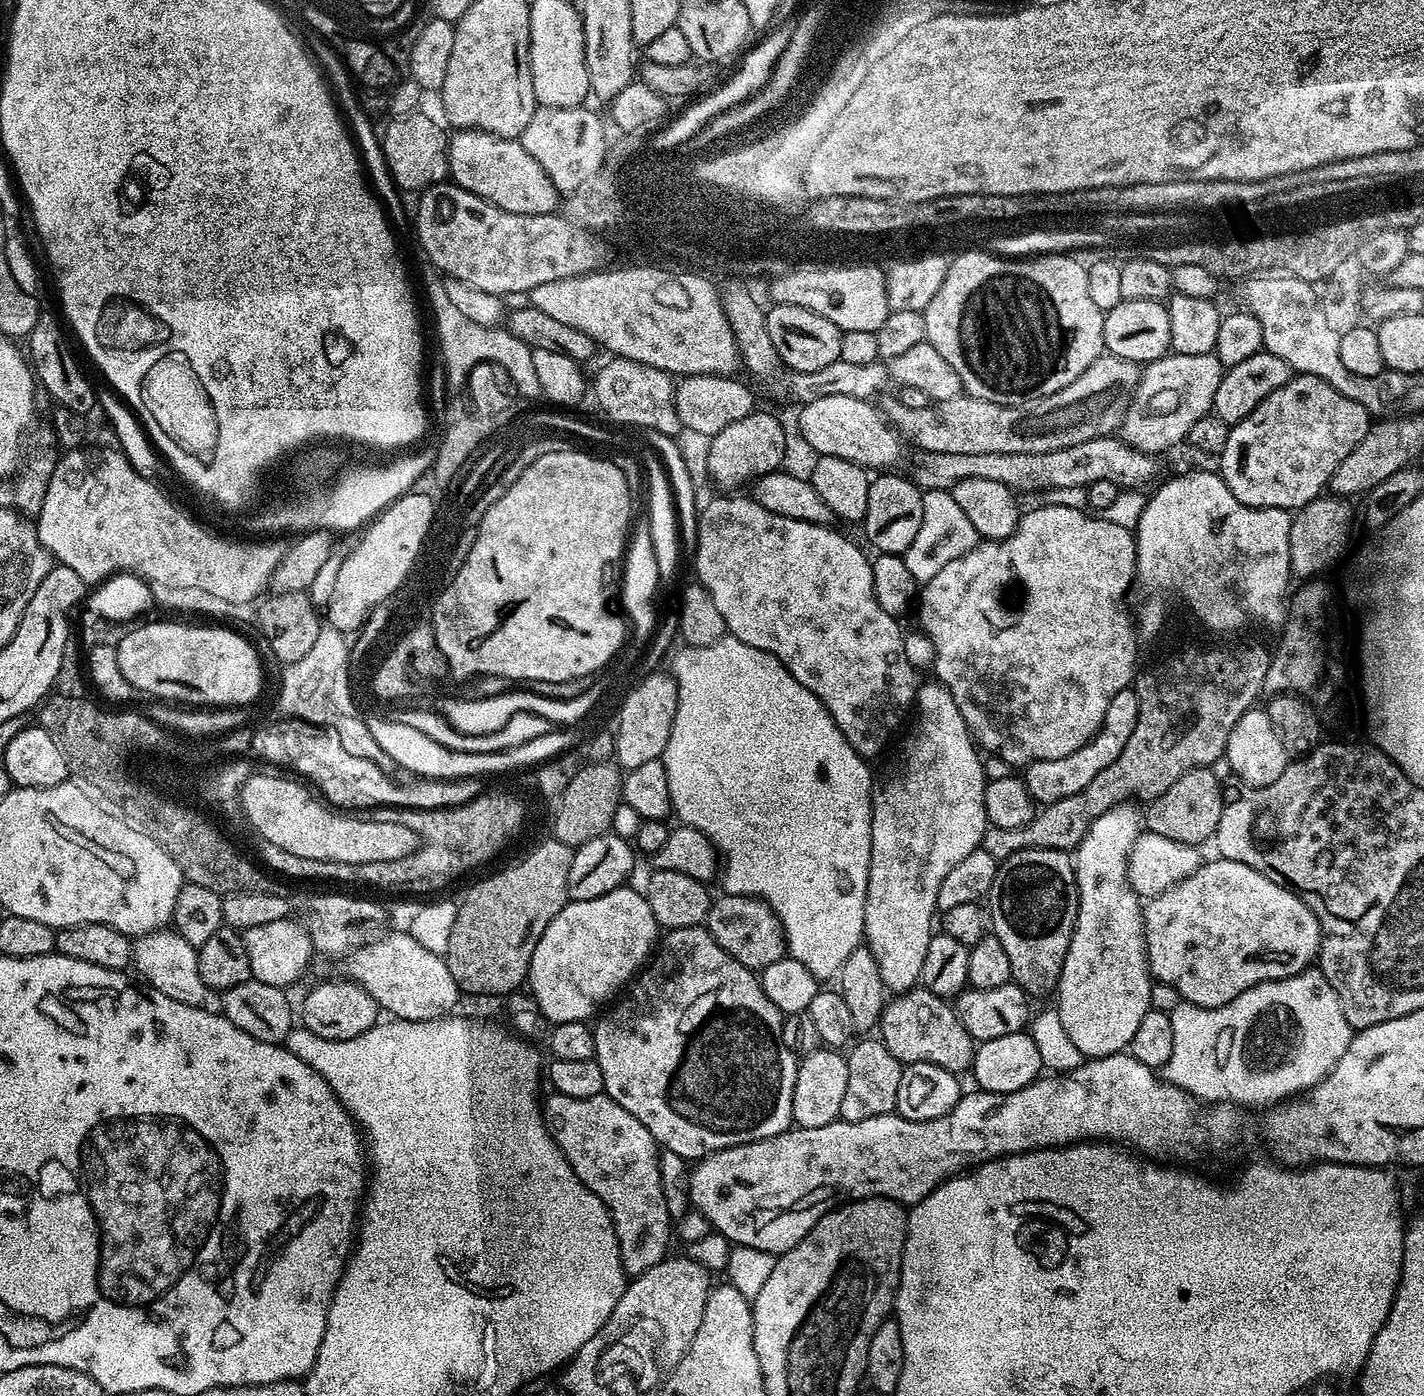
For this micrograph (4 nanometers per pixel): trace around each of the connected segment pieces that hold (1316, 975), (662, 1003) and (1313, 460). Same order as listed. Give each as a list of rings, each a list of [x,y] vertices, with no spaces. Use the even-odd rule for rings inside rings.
[[[1318,970],[1300,972],[1298,975],[1291,976],[1285,980],[1263,980],[1260,984],[1255,984],[1250,990],[1238,994],[1238,998],[1234,998],[1226,1006],[1199,1008],[1193,1004],[1181,1002],[1170,1015],[1174,1026],[1174,1051],[1170,1053],[1170,1062],[1166,1062],[1166,1066],[1162,1070],[1163,1079],[1182,1090],[1186,1090],[1201,1102],[1223,1102],[1239,1106],[1241,1109],[1260,1108],[1259,1110],[1264,1110],[1273,1104],[1279,1104],[1281,1100],[1290,1100],[1293,1096],[1307,1092],[1309,1088],[1312,1088],[1318,1082],[1322,1082],[1330,1075],[1338,1062],[1338,1058],[1342,1058],[1342,1054],[1346,1054],[1346,1046],[1350,1046],[1354,1035],[1350,1022],[1346,1022],[1346,1014],[1342,1014],[1342,1006],[1338,1002],[1338,994]]]
[[[707,927],[674,928],[665,931],[654,955],[647,961],[643,971],[631,981],[627,991],[595,1021],[596,1055],[594,1059],[598,1062],[598,1066],[602,1066],[604,1092],[614,1102],[618,1102],[618,1106],[622,1106],[622,1110],[630,1110],[630,1114],[634,1114],[634,1118],[638,1118],[638,1122],[642,1122],[642,1126],[646,1126],[646,1130],[650,1130],[650,1134],[661,1149],[674,1150],[674,1154],[678,1154],[689,1162],[699,1161],[712,1152],[730,1146],[758,1142],[762,1138],[774,1138],[774,1134],[787,1132],[794,1124],[792,1099],[794,1098],[798,1057],[788,1049],[786,1042],[782,1040],[784,1018],[785,1015],[778,1010],[778,1006],[774,1006],[774,1002],[770,1002],[770,998],[766,998],[757,973],[751,968],[742,966],[742,962],[730,958],[730,954],[726,954],[726,950],[722,950],[722,946],[718,946],[718,942],[714,942]]]
[[[1296,374],[1286,386],[1274,390],[1274,394],[1264,399],[1249,416],[1229,427],[1226,446],[1218,453],[1218,471],[1230,494],[1246,506],[1299,510],[1329,487],[1342,458],[1366,438],[1369,427],[1369,414],[1358,406],[1358,402],[1338,394],[1338,390],[1322,378]]]

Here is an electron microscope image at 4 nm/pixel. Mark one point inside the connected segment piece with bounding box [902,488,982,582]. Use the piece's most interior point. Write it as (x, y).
(945, 533)

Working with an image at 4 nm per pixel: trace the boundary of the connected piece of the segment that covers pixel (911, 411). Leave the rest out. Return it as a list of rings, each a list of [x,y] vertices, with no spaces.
[[[1105,354],[1086,366],[1070,386],[1062,386],[1062,390],[1030,402],[999,404],[961,394],[949,400],[930,402],[921,408],[911,408],[902,406],[895,395],[888,394],[879,401],[878,407],[905,441],[913,440],[917,449],[925,452],[1046,454],[1078,442],[1090,442],[1099,436],[1113,435],[1124,423],[1141,371],[1141,365]]]

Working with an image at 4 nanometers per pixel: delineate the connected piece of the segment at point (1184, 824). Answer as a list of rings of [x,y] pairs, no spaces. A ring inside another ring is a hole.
[[[1211,767],[1190,770],[1182,774],[1182,778],[1178,778],[1178,782],[1170,786],[1170,790],[1151,801],[1147,805],[1148,812],[1146,808],[1144,814],[1149,831],[1186,845],[1200,846],[1207,839],[1209,841],[1215,835],[1224,805],[1222,783],[1212,771]]]

